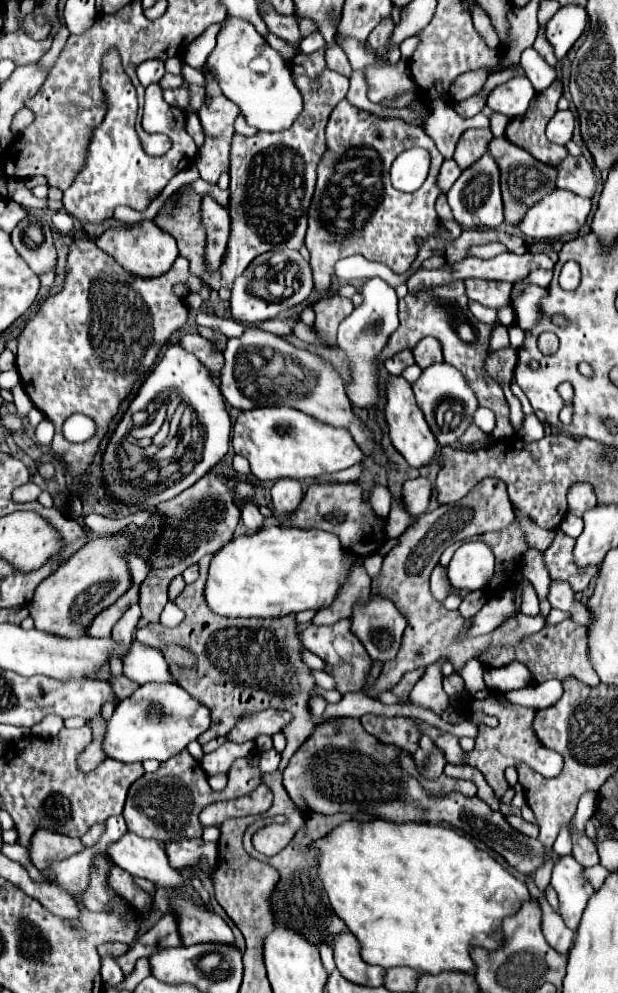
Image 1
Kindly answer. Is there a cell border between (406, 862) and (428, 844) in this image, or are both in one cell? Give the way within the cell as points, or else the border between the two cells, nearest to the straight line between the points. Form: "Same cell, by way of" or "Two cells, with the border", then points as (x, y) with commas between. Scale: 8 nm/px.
Same cell, by way of (408, 852)

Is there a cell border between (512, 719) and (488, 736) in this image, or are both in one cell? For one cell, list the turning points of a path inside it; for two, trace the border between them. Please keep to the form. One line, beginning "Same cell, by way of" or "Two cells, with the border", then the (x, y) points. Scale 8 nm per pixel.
Same cell, by way of (502, 729)

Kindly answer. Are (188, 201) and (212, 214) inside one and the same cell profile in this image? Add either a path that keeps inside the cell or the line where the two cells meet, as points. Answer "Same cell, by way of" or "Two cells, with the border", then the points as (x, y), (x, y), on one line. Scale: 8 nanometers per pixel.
Two cells, with the border (203, 197), (201, 211), (204, 232), (206, 232), (206, 262), (213, 271), (218, 270)

